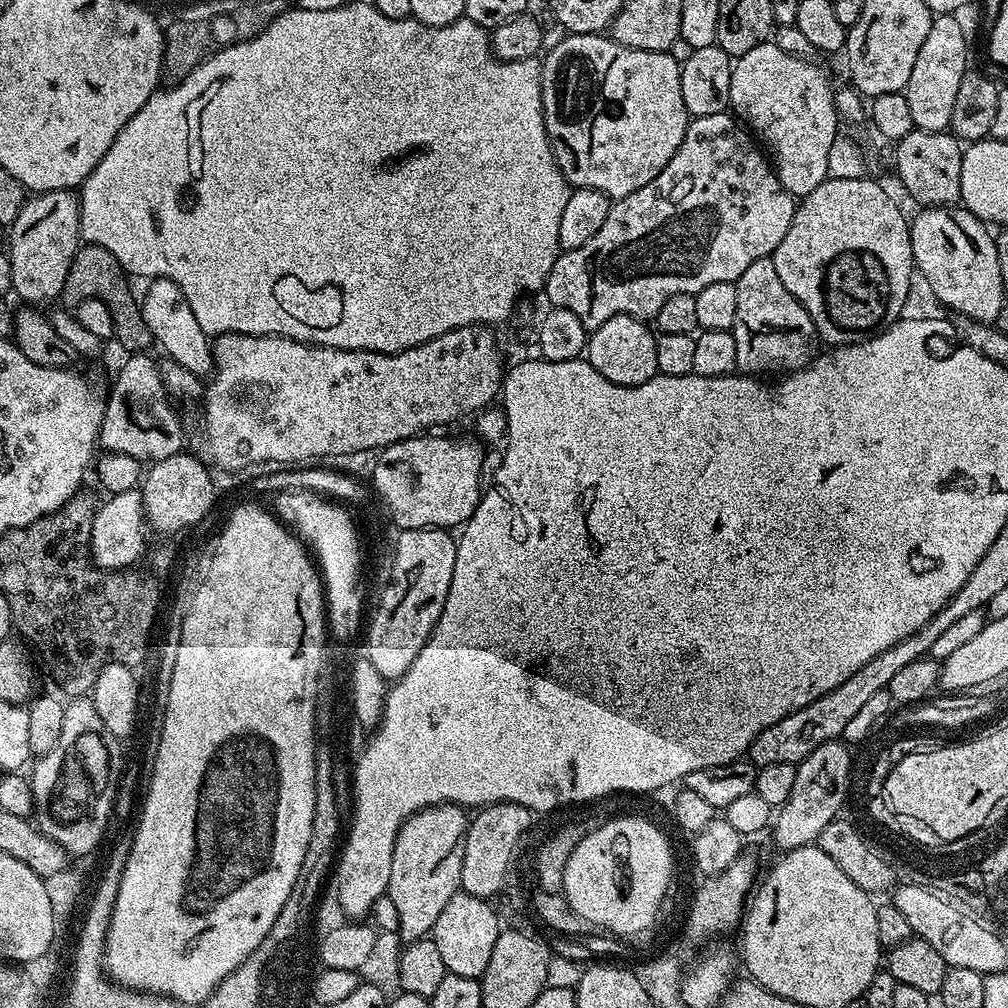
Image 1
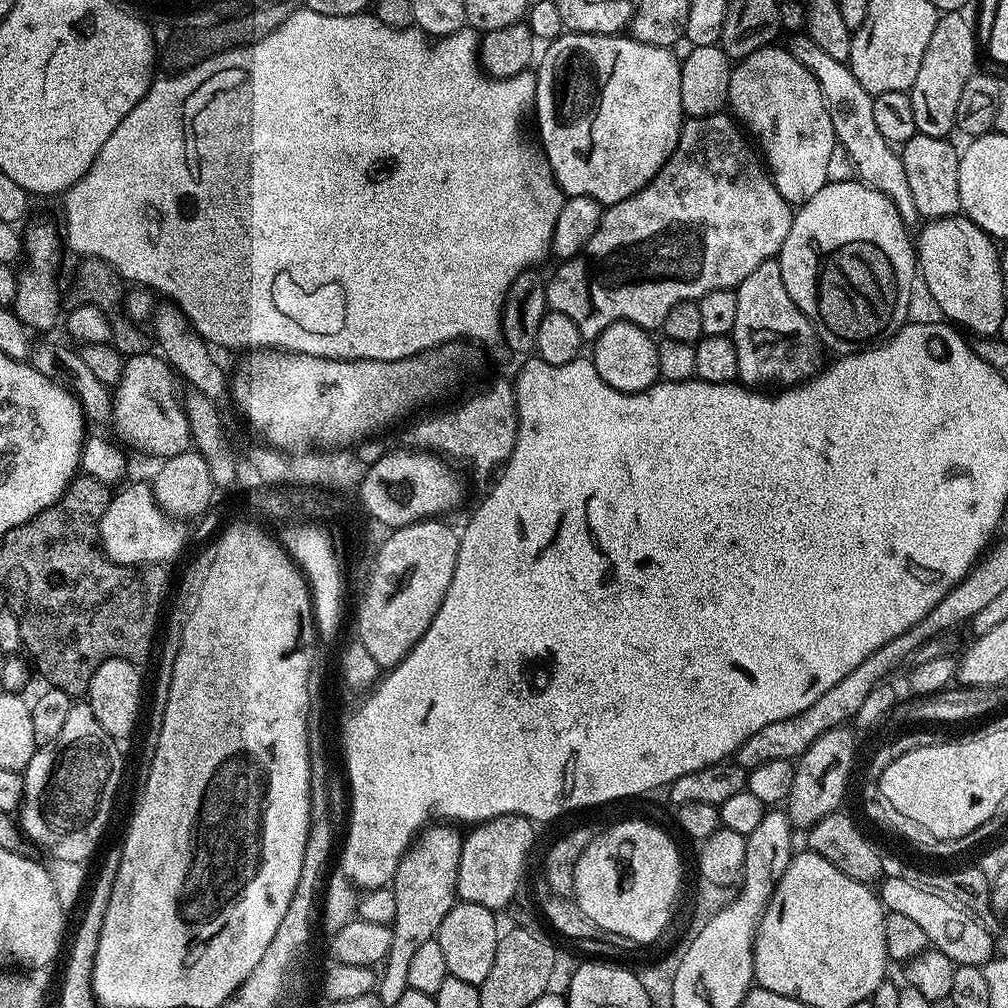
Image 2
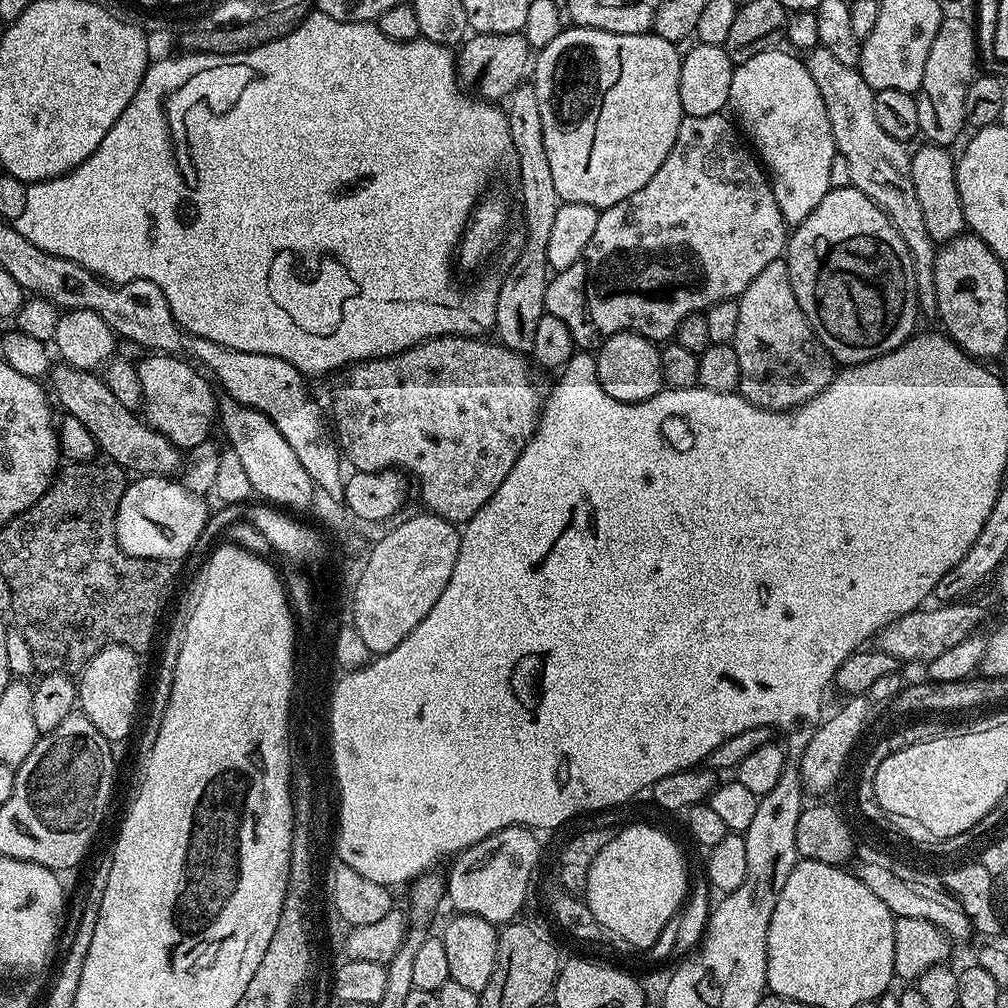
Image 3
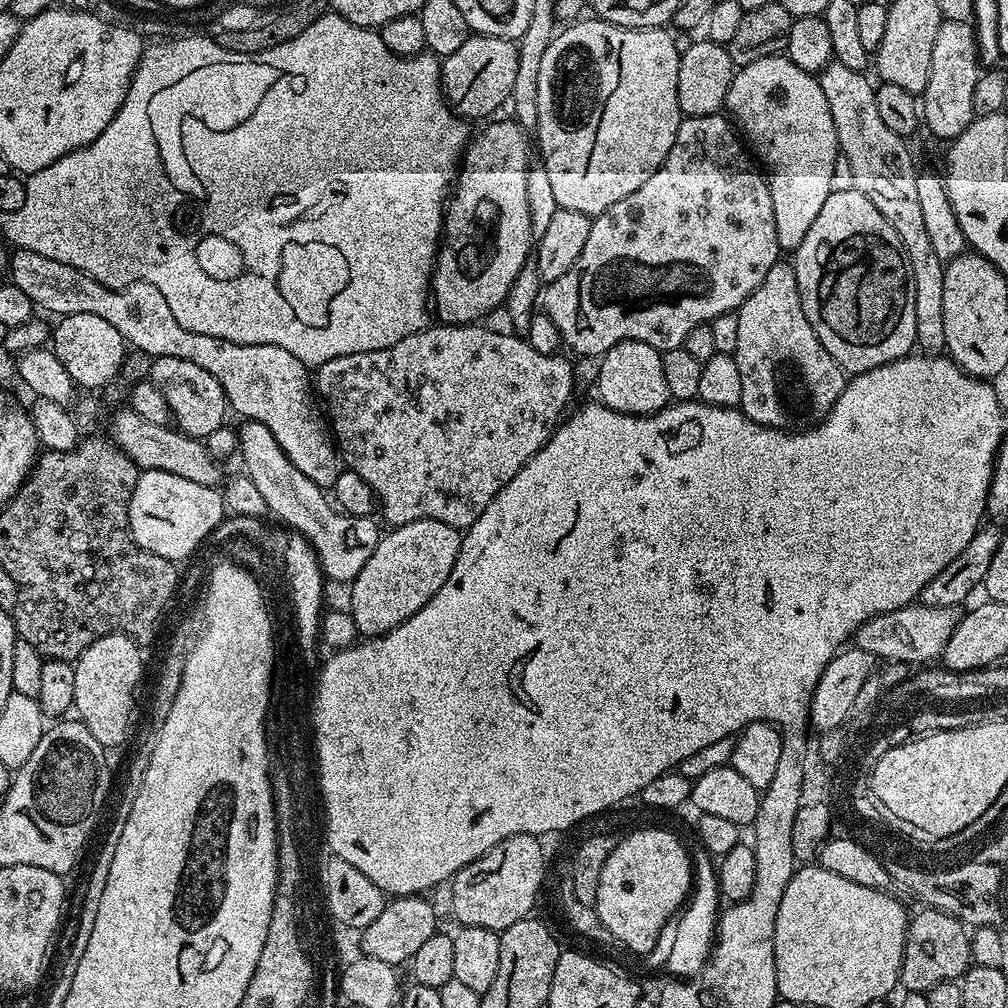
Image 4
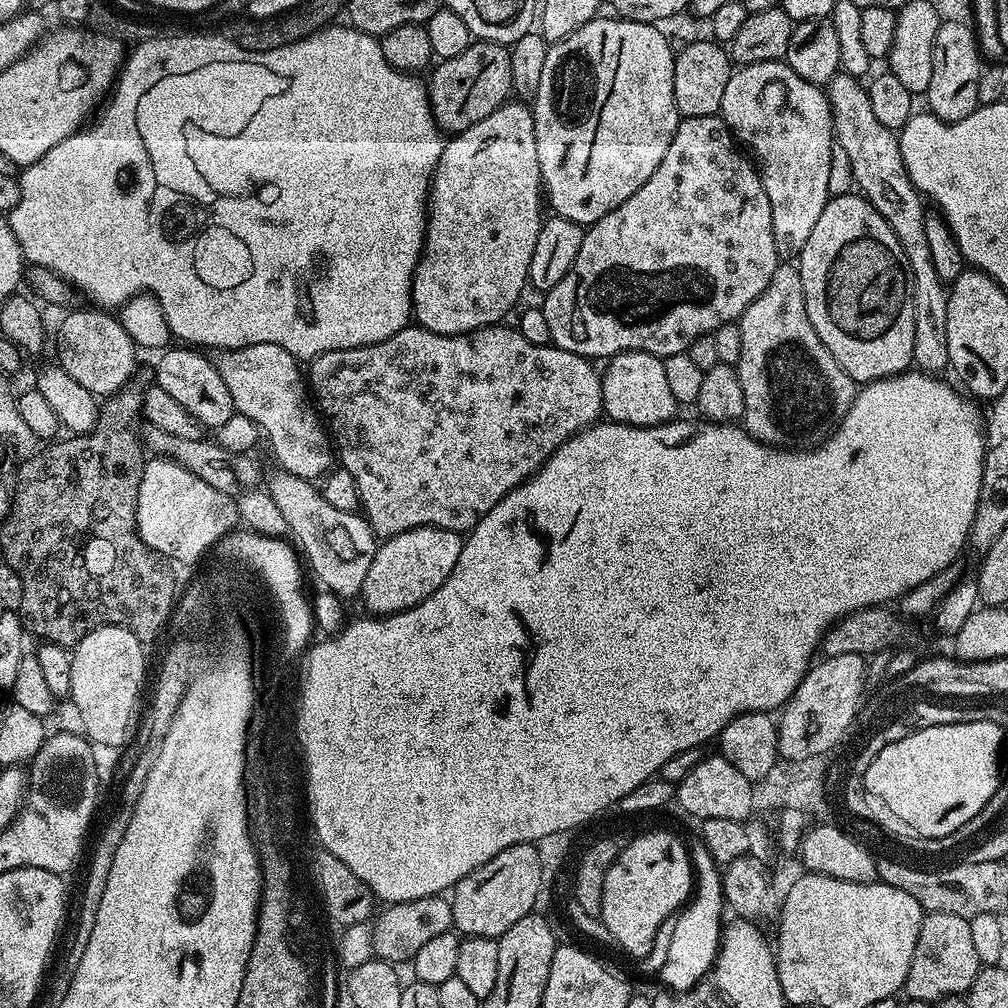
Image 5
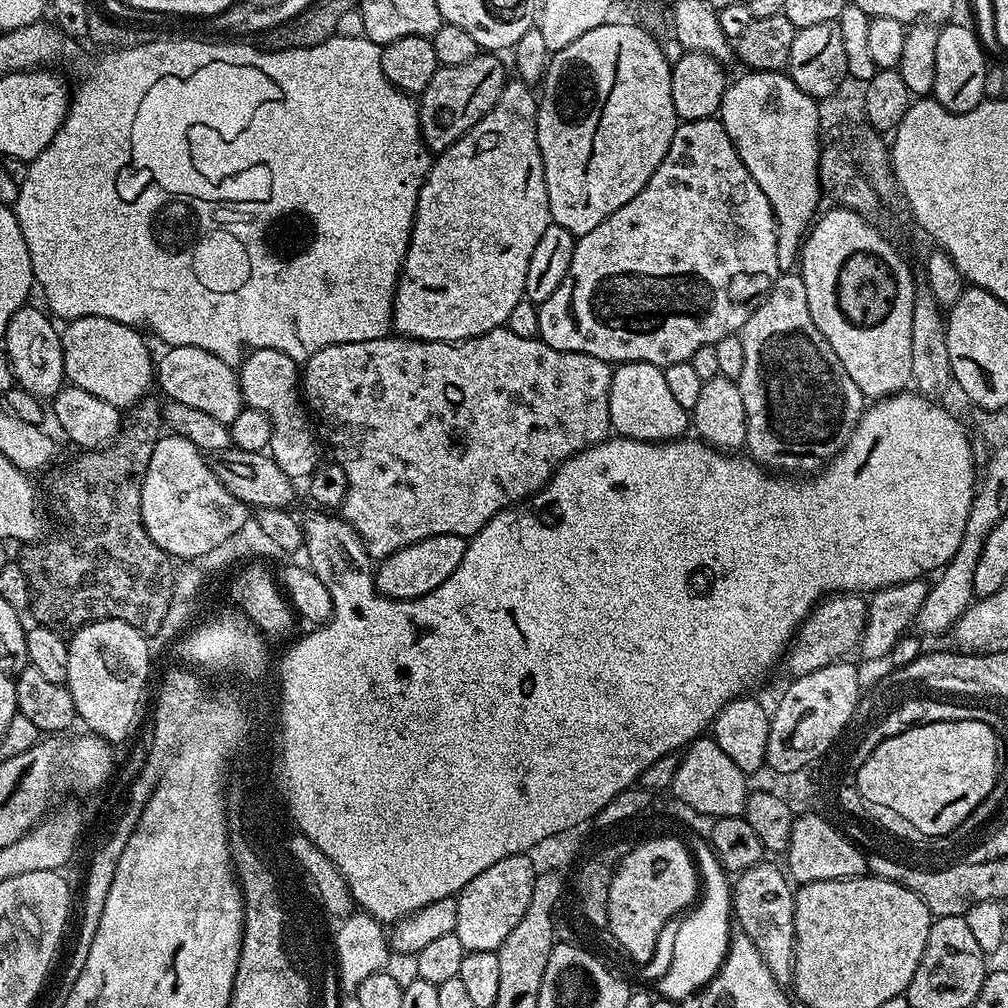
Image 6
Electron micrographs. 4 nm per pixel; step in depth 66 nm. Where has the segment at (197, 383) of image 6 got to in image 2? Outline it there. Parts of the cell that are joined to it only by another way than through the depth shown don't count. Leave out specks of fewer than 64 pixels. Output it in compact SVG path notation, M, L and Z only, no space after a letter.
M149 350L146 354L127 357L124 362L124 373L119 384L115 385L112 396L110 420L112 424L116 423L117 434L134 447L141 448L152 456L160 456L159 458L177 456L189 451L192 443L191 430L187 422L187 414L184 412L181 393L176 393L176 383L178 377L163 355L155 356L155 351Z

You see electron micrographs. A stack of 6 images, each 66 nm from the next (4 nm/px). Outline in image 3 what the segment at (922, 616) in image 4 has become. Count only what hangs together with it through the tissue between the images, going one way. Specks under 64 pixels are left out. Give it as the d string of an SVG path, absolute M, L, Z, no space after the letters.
M944 602L940 608L921 607L914 612L907 612L902 618L890 622L890 626L876 633L874 644L877 649L892 655L903 662L921 660L927 662L938 658L942 650L950 650L950 646L958 646L966 638L977 635L980 623L987 618L988 612L980 604L964 604L968 602Z

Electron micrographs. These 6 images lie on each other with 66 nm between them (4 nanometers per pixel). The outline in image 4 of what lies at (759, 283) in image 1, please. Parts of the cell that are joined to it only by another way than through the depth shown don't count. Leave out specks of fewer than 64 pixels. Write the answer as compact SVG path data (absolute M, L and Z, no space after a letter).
M791 263L770 266L758 290L740 305L736 317L738 346L734 355L738 374L742 374L740 411L767 428L803 430L820 423L838 402L846 373L814 334L814 326L802 310L798 278Z

